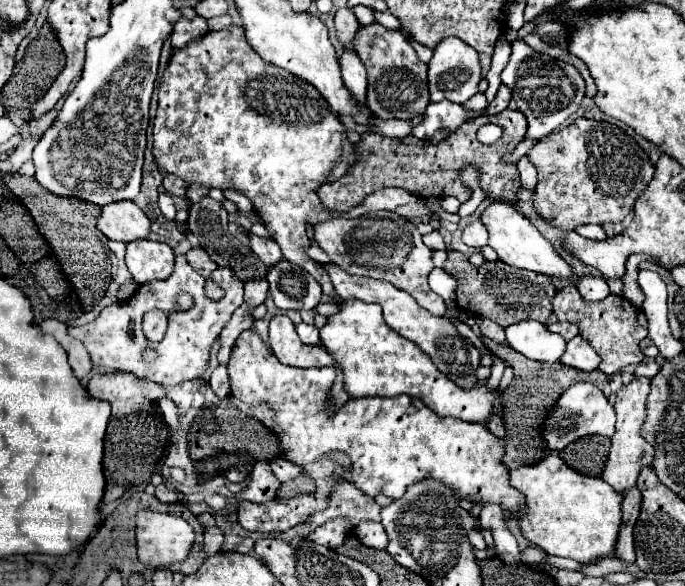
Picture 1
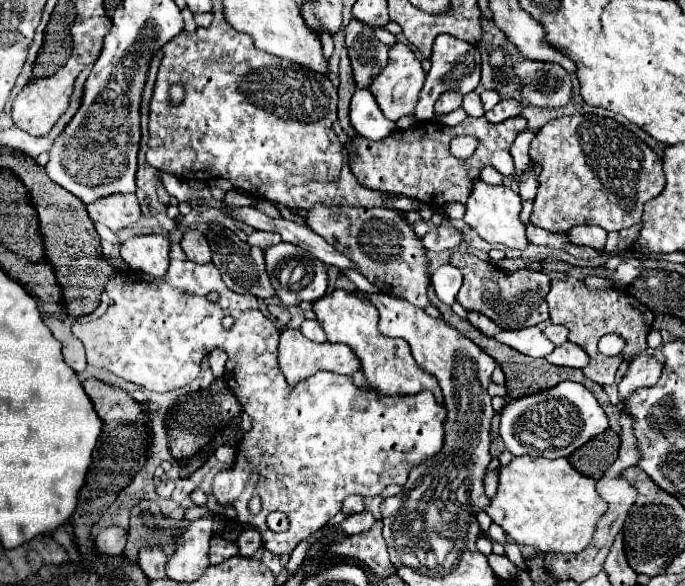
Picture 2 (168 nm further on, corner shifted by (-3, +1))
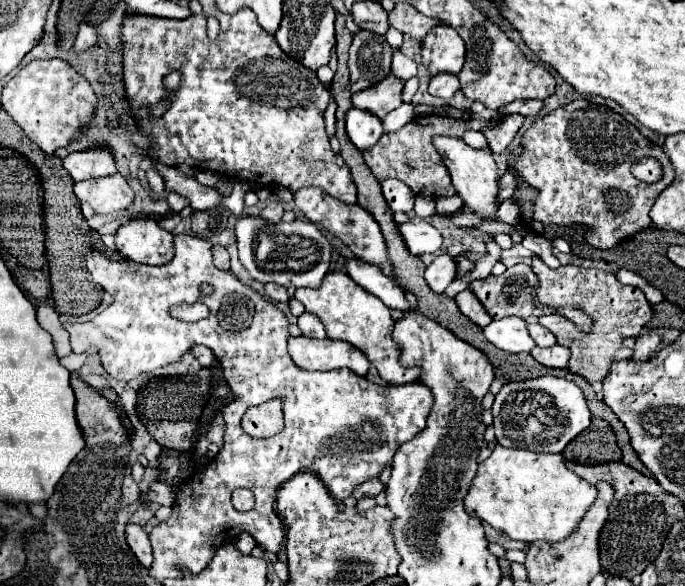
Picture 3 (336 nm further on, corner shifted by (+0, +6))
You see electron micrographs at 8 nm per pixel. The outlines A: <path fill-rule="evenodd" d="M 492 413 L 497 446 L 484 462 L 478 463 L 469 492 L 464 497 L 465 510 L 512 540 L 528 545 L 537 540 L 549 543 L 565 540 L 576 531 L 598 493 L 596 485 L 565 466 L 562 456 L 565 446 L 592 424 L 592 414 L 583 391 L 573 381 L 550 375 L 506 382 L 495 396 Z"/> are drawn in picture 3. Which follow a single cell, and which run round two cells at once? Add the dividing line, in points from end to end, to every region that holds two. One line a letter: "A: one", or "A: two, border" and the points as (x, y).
A: two, border (497, 443), (506, 447), (522, 448), (530, 451), (561, 453)

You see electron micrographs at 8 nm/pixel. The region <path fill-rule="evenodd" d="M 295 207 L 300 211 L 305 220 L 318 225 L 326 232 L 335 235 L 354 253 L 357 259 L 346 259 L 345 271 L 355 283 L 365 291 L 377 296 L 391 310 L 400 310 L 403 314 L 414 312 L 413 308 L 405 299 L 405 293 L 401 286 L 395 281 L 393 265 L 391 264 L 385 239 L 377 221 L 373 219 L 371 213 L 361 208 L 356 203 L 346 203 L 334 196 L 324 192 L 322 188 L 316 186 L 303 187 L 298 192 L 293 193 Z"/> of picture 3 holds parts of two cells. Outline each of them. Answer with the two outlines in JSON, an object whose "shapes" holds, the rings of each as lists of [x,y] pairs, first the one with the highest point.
{"shapes":[[[[316,186],[301,188],[298,192],[293,193],[293,199],[295,207],[300,211],[301,216],[305,220],[335,235],[351,249],[358,259],[381,269],[388,278],[395,279],[393,265],[389,260],[381,229],[377,225],[377,221],[371,216],[371,213],[361,208],[361,205],[343,202]]],[[[358,258],[346,259],[344,269],[358,286],[377,296],[386,308],[400,310],[403,314],[417,310],[405,299],[406,291],[398,286],[395,279],[390,279],[383,274],[381,269]]]]}

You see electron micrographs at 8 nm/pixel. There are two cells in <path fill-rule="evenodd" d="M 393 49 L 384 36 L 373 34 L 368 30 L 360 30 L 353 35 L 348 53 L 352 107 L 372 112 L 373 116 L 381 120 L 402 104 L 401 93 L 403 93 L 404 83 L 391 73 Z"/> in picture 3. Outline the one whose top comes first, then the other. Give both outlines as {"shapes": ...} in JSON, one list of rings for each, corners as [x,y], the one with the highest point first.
{"shapes":[[[[368,30],[353,35],[348,53],[351,93],[371,88],[390,76],[393,49],[384,36]]],[[[390,73],[379,84],[352,93],[352,107],[372,112],[373,116],[383,120],[389,112],[401,106],[403,86],[404,83]]]]}

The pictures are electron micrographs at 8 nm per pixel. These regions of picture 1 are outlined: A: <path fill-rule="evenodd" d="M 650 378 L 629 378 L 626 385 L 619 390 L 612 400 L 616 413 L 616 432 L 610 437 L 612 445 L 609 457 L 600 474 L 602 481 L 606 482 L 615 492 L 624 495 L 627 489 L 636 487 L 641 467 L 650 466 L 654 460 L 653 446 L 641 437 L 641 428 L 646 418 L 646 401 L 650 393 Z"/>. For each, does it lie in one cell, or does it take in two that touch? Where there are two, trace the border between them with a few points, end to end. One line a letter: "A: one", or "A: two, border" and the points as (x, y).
A: one

